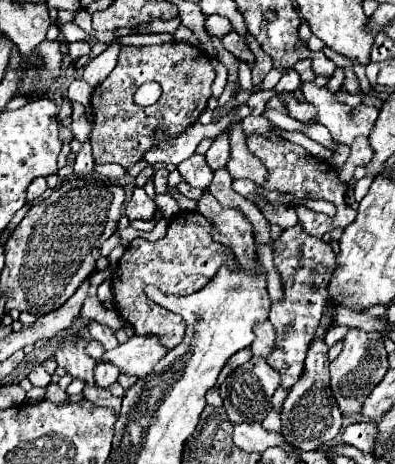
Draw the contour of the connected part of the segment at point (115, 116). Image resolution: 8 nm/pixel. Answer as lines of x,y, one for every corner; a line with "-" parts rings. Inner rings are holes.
162,43
162,45
144,45
144,47
134,47
134,45
122,45
118,63
114,71
94,89
92,93
92,113
94,113
94,127
92,127
92,153
96,163
118,163
122,167
134,165
136,161
142,159
142,155
154,145
154,133
160,127
166,135
176,137
180,135
186,127
198,121
198,117
204,113
208,99
212,97
212,83
216,79
216,71
210,65
210,59
194,45
190,43
-
146,81
156,81
162,87
162,97
150,105
150,107
136,107
132,101
134,91
146,83

